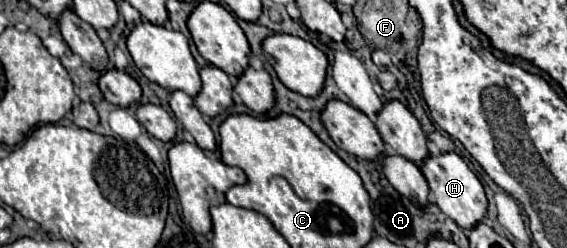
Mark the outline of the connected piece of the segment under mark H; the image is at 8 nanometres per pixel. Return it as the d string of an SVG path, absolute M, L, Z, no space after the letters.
M451 151L451 153L441 153L437 157L429 155L421 163L421 173L429 183L429 189L433 193L433 203L439 205L439 209L447 217L451 217L461 229L471 229L479 219L485 217L487 197L483 185L457 153Z

